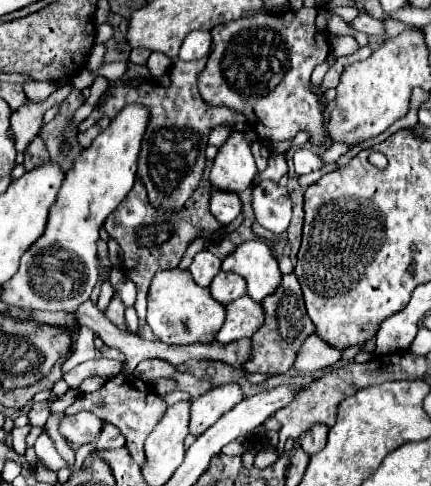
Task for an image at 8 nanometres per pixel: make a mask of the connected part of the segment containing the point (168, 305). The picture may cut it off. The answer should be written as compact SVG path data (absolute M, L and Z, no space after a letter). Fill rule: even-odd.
M169 269L157 271L147 293L147 323L159 341L169 345L191 345L191 343L211 343L215 331L223 325L225 307L211 299L209 289L199 287L189 271Z

